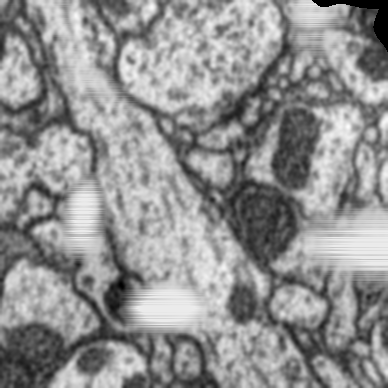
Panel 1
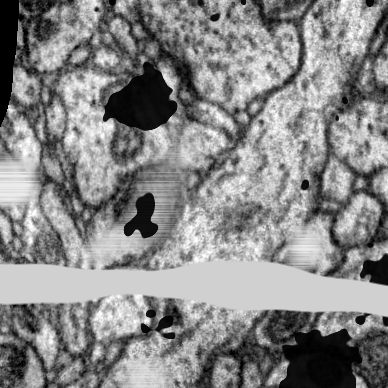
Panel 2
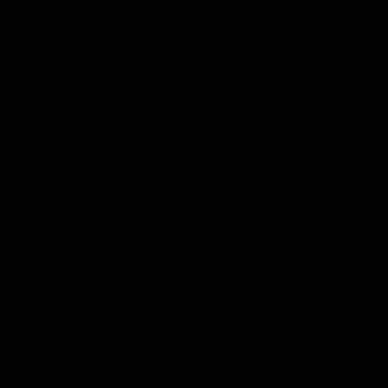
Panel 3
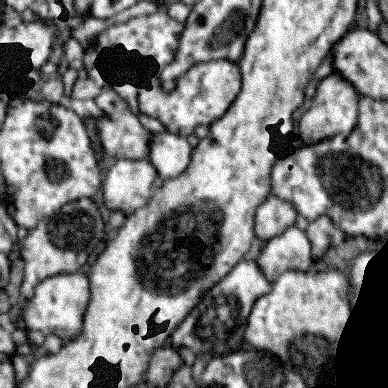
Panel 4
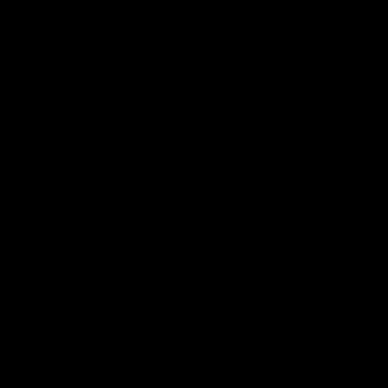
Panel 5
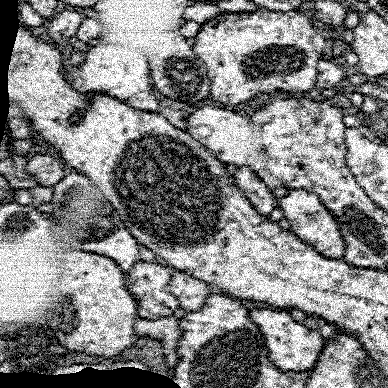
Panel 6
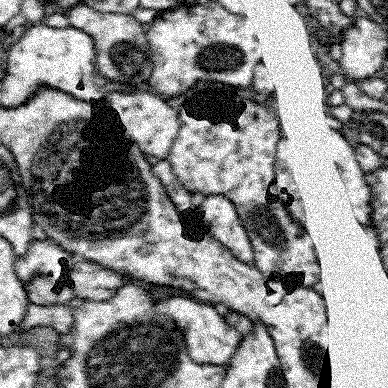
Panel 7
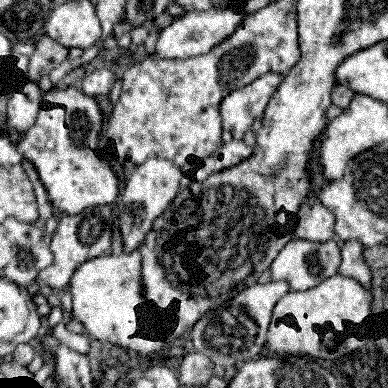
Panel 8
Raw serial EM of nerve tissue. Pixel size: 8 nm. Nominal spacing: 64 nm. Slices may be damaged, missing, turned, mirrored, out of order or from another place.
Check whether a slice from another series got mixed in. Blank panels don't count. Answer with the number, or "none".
none

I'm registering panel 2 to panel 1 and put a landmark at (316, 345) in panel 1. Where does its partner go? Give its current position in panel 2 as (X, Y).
(98, 359)

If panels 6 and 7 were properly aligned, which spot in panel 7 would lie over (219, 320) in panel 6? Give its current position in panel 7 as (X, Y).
(130, 312)

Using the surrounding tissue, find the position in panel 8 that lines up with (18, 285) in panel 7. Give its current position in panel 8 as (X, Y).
(323, 284)

